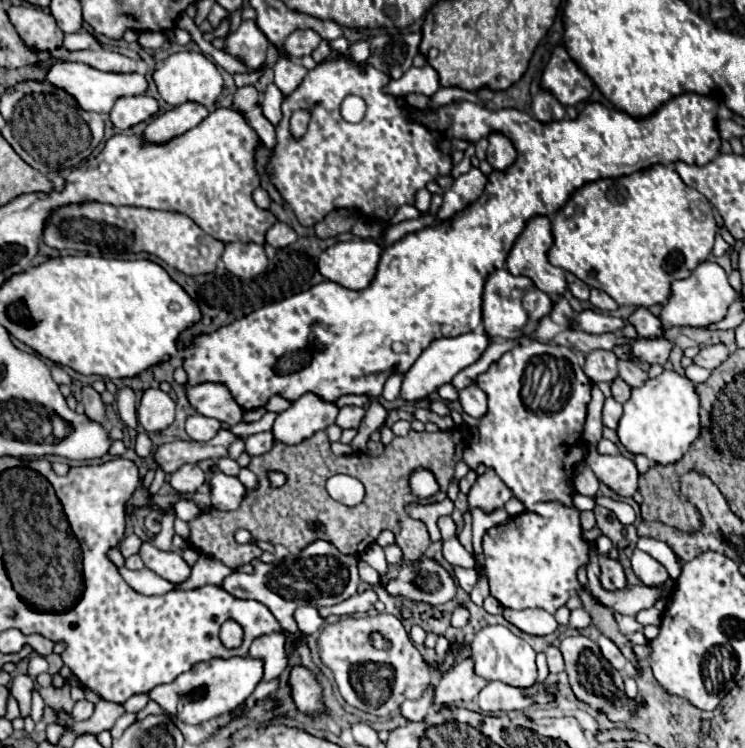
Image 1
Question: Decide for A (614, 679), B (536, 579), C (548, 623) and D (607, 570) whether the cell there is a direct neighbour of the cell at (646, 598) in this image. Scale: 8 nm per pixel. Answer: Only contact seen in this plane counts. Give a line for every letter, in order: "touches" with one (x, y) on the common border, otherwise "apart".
A: apart
B: touches (589, 553)
C: apart
D: touches (600, 581)

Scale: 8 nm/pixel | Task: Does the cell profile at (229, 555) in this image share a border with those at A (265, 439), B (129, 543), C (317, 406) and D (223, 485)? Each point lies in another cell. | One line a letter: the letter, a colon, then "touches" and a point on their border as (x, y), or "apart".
A: touches (264, 452)
B: apart
C: touches (293, 444)
D: touches (231, 510)

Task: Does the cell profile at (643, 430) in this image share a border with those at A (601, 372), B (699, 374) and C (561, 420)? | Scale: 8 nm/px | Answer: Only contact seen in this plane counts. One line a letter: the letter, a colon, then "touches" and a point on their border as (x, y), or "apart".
A: apart
B: touches (690, 379)
C: apart

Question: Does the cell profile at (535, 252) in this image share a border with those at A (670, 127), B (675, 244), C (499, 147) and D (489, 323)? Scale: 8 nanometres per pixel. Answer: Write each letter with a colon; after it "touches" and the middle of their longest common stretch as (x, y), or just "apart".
A: touches (521, 232)
B: touches (552, 246)
C: apart
D: touches (530, 280)

